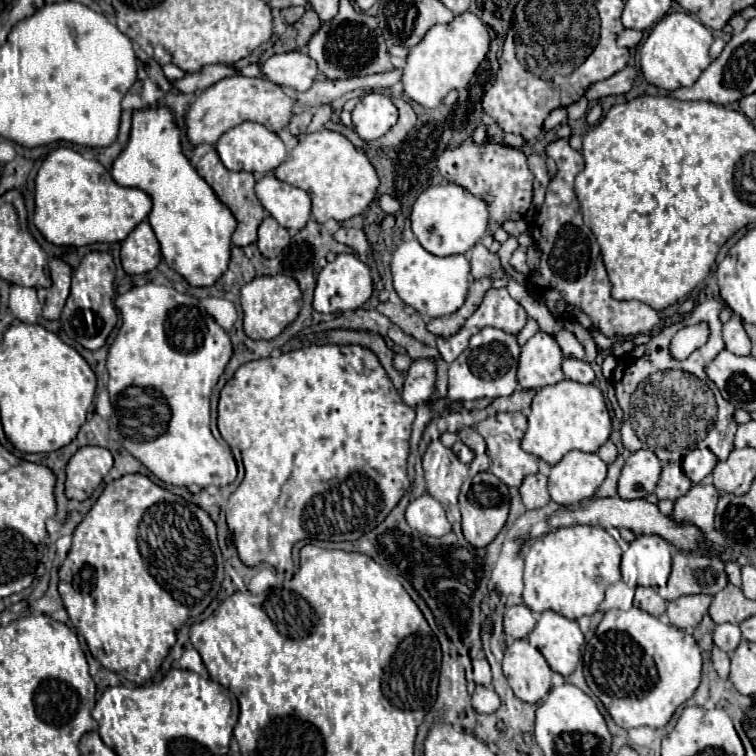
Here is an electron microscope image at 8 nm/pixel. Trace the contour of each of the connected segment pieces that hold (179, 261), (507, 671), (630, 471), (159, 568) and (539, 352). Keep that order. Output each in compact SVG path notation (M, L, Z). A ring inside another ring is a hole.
M152 105L134 111L130 139L112 165L112 179L118 185L138 187L150 195L152 211L148 221L168 267L194 287L214 285L230 263L230 237L236 219L184 155L180 127L170 107Z
M516 639L504 651L504 675L514 695L526 703L542 701L552 687L552 669L544 655L526 639Z
M634 451L620 473L618 493L622 499L638 499L646 497L654 491L660 477L660 461L654 451Z
M122 475L104 487L98 501L76 527L68 557L60 567L58 591L72 625L84 635L94 659L106 669L124 673L128 681L142 685L160 669L160 663L174 645L176 631L192 611L196 609L196 615L200 615L210 605L222 579L222 553L210 515L162 489L146 475Z
M538 331L522 345L518 363L518 383L524 389L540 389L554 385L564 379L562 373L562 351L554 337Z

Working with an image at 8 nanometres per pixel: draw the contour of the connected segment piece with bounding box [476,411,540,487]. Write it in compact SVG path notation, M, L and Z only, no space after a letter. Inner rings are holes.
M496 413L496 415L490 415L486 417L484 421L476 423L476 431L486 439L486 453L492 461L492 467L490 471L500 479L504 481L508 487L520 487L522 479L530 473L538 473L538 465L540 465L540 459L532 453L526 453L522 451L520 447L520 441L522 441L522 435L526 431L526 417L522 413Z

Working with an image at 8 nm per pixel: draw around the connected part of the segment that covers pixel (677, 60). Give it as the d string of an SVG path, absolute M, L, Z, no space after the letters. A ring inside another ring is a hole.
M670 13L666 15L646 37L640 49L640 67L648 83L662 89L690 87L696 83L700 73L712 63L708 49L714 37L708 27L690 17L688 13Z

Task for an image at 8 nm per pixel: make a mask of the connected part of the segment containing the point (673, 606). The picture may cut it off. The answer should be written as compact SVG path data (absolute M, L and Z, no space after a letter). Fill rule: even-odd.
M686 595L668 603L666 613L674 627L682 631L692 631L706 615L710 603L712 603L710 595Z

